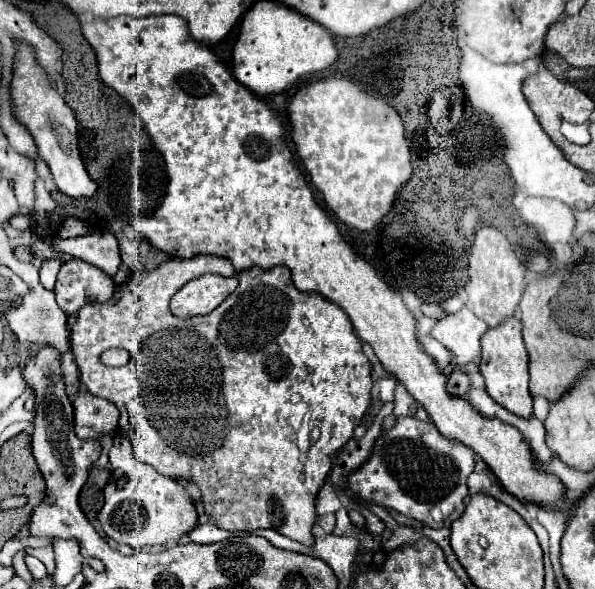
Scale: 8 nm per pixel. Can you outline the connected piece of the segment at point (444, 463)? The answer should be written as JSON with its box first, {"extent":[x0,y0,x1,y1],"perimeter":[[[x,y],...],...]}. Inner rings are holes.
{"extent":[348,416,474,528],"perimeter":[[[406,416],[398,418],[396,426],[376,440],[370,460],[350,474],[348,482],[358,498],[398,510],[426,526],[440,528],[440,522],[468,496],[466,480],[472,472],[474,452],[468,446],[442,436],[432,422]],[[432,510],[438,510],[438,520],[432,516]]]}

